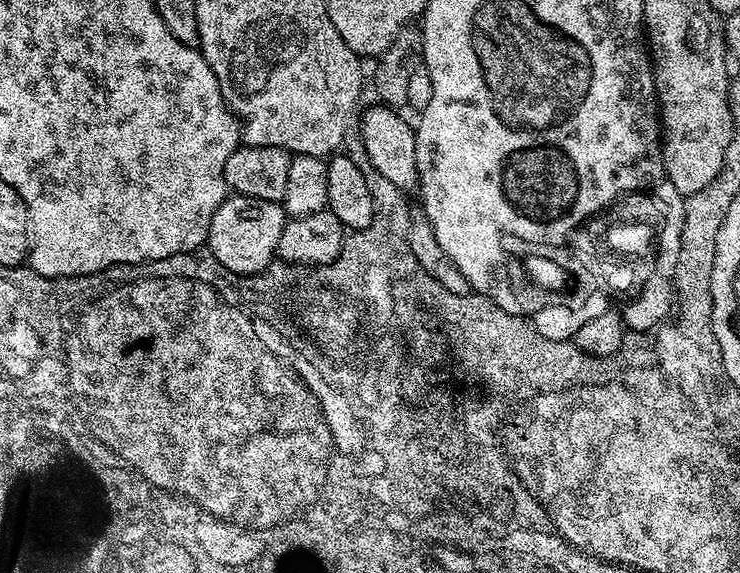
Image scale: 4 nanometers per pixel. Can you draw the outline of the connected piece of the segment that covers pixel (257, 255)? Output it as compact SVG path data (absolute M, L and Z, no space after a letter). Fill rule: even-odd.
M225 195L214 212L208 230L207 251L233 276L250 276L262 272L273 263L276 247L286 223L283 203L266 198Z

